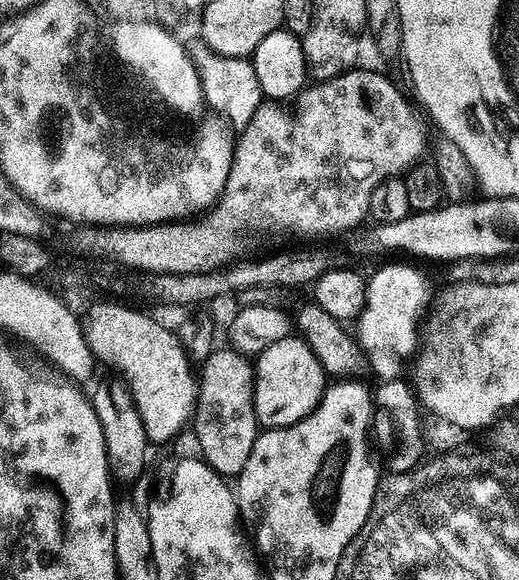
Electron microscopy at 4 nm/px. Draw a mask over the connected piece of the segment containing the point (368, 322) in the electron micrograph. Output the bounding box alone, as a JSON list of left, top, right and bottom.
[358,264,428,352]

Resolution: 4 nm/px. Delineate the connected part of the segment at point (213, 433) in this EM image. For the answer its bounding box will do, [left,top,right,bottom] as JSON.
[192,346,260,478]

